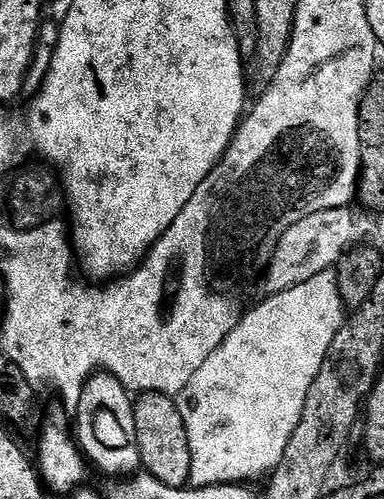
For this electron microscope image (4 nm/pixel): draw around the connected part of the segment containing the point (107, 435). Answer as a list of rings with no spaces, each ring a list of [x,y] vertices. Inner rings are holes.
[[[106,372],[96,373],[88,378],[83,386],[83,391],[77,403],[79,411],[75,414],[75,430],[77,445],[85,455],[86,461],[91,462],[103,474],[119,474],[115,476],[131,476],[140,469],[139,449],[135,445],[135,411],[133,409],[133,398],[120,382],[115,381]]]

